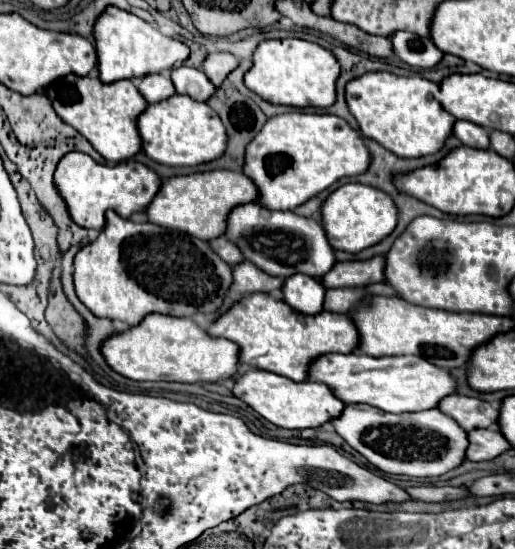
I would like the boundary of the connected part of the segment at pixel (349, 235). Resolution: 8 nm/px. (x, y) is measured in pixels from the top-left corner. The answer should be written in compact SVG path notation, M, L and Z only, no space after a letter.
M343 184L335 192L331 192L327 200L321 204L321 226L327 234L329 244L335 250L351 254L361 252L363 248L369 248L381 242L385 236L389 236L395 224L397 224L397 208L393 204L393 198L365 184Z

